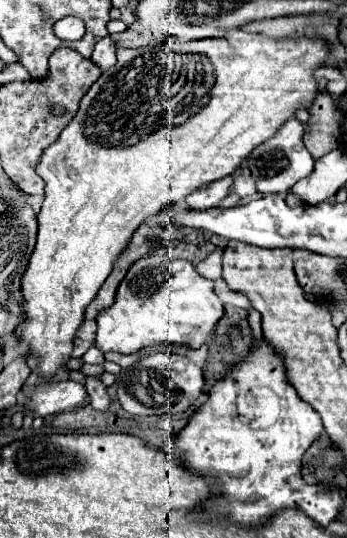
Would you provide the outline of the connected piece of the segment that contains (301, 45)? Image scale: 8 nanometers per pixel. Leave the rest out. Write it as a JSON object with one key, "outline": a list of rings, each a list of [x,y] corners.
{"outline":[[[234,31],[228,37],[222,39],[202,39],[202,41],[190,41],[190,43],[164,43],[156,47],[140,47],[140,49],[118,49],[118,63],[104,71],[98,81],[88,89],[88,93],[80,101],[80,109],[74,115],[74,119],[64,127],[62,135],[56,143],[52,143],[44,153],[42,161],[38,165],[38,175],[46,181],[46,197],[42,203],[42,211],[38,213],[38,241],[34,247],[34,253],[30,257],[28,269],[22,277],[22,295],[24,295],[24,321],[16,329],[18,343],[26,347],[26,359],[32,361],[36,373],[44,379],[52,379],[58,371],[66,371],[66,363],[72,359],[74,351],[74,339],[78,329],[84,323],[84,311],[90,305],[90,301],[96,297],[98,289],[110,275],[110,269],[114,267],[114,261],[122,255],[122,249],[126,249],[130,237],[134,235],[134,229],[138,229],[146,219],[158,215],[168,203],[186,199],[190,193],[194,193],[198,187],[222,179],[226,175],[232,175],[236,169],[242,167],[242,163],[248,159],[248,155],[266,139],[274,137],[278,129],[296,115],[298,109],[306,109],[314,103],[314,99],[320,95],[318,81],[314,77],[314,71],[320,67],[326,67],[326,61],[330,59],[330,43],[320,37],[282,37],[272,39],[264,37],[260,33],[248,33],[248,31]]]}

